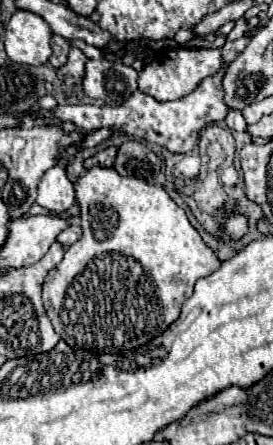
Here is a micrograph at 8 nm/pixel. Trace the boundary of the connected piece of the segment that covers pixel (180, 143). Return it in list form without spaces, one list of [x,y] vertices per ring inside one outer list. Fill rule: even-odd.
[[[243,36],[235,42],[227,42],[223,46],[225,66],[215,76],[203,80],[203,84],[199,84],[197,90],[193,90],[189,96],[185,96],[181,100],[157,102],[155,98],[137,90],[127,102],[123,102],[121,106],[115,106],[115,108],[111,108],[111,106],[101,108],[101,106],[93,106],[93,104],[77,104],[77,106],[57,106],[51,112],[35,108],[35,112],[43,112],[43,116],[59,116],[59,120],[73,122],[77,128],[83,128],[83,130],[95,130],[95,128],[101,128],[101,126],[115,126],[129,136],[135,136],[135,138],[141,138],[141,140],[147,140],[147,142],[155,142],[159,146],[167,148],[169,152],[177,152],[177,154],[191,152],[197,146],[199,130],[207,122],[217,122],[217,120],[225,118],[229,108],[223,104],[223,90],[219,88],[219,84],[221,84],[221,78],[223,78],[223,72],[225,72],[227,64],[231,60],[235,60],[235,56],[247,46],[249,38],[251,36]],[[205,82],[209,82],[209,84],[205,84]]]

